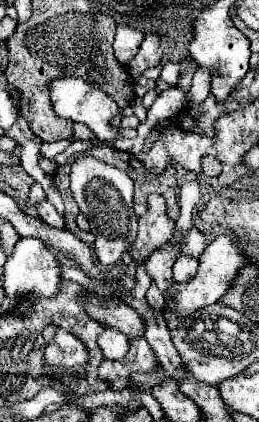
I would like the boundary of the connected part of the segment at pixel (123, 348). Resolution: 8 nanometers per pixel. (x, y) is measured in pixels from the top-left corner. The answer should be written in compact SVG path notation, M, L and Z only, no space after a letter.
M106 328L98 338L98 346L108 360L120 360L128 352L130 338L126 334L120 334L120 330Z

